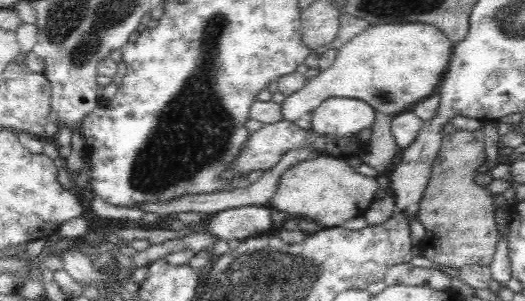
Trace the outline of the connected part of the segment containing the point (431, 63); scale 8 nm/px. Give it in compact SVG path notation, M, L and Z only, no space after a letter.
M395 22L390 24L370 25L365 31L351 38L347 44L337 50L335 63L327 70L308 79L308 83L294 92L282 104L284 120L294 123L303 114L313 112L326 98L356 98L368 102L376 112L395 114L409 111L418 102L433 95L447 71L455 44L441 33L441 30L429 24L415 22Z

